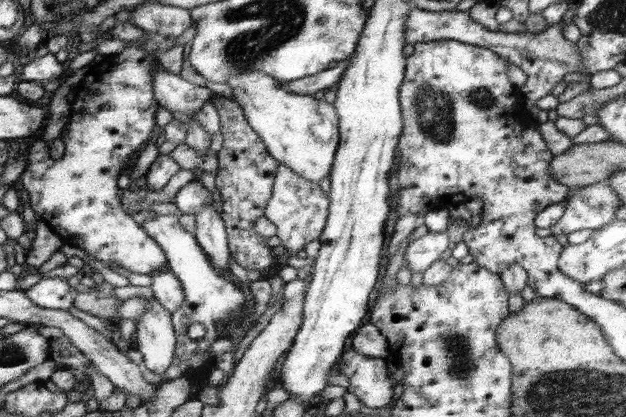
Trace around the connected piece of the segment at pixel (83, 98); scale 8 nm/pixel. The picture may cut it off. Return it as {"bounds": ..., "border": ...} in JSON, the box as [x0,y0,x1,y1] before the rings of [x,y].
{"bounds":[19,32,175,275],"border":[[[146,32],[146,37],[139,39],[139,42],[130,43],[130,45],[121,53],[116,55],[107,56],[100,58],[95,61],[91,66],[89,73],[87,73],[85,79],[77,87],[74,93],[74,98],[70,104],[70,114],[68,117],[68,122],[63,129],[61,134],[61,141],[58,147],[48,146],[42,140],[32,140],[28,143],[26,155],[26,168],[25,171],[20,175],[19,185],[27,190],[29,195],[29,202],[33,211],[39,215],[40,219],[43,220],[47,225],[62,238],[65,243],[79,247],[83,249],[87,255],[91,255],[101,261],[103,265],[108,266],[109,263],[117,263],[121,267],[128,269],[131,273],[141,273],[141,275],[153,275],[153,273],[158,273],[158,271],[164,271],[164,269],[169,268],[169,261],[166,257],[164,249],[153,239],[149,237],[148,233],[145,233],[144,226],[137,223],[133,217],[129,217],[123,209],[121,209],[121,194],[119,193],[119,187],[117,187],[117,177],[121,175],[121,169],[127,165],[129,161],[129,155],[133,155],[139,147],[143,147],[149,137],[153,135],[153,129],[155,129],[155,109],[158,108],[157,100],[155,98],[155,93],[152,86],[152,73],[157,66],[161,66],[158,59],[155,58],[154,53],[166,52],[169,49],[175,47],[175,38],[165,37],[164,35],[159,35],[158,33],[148,33]]]}

